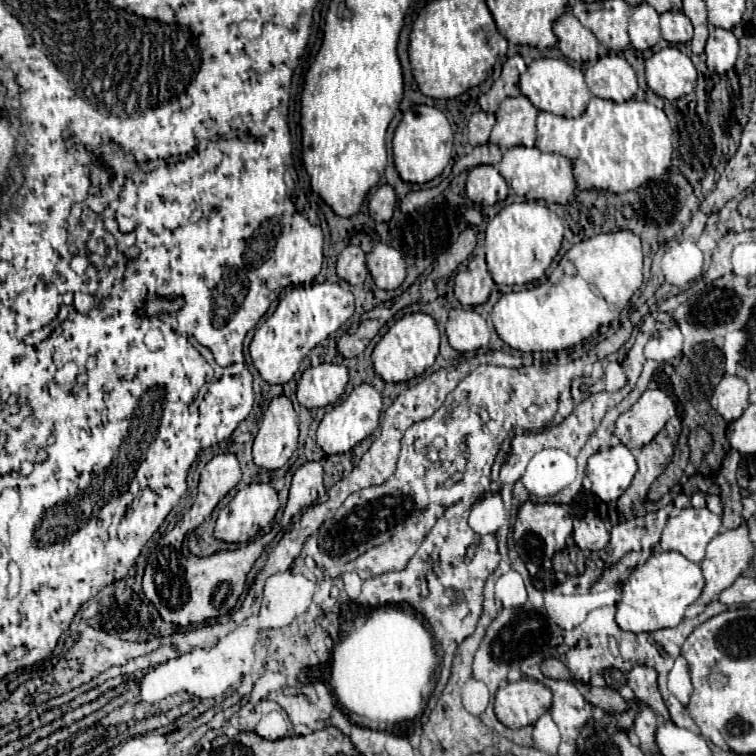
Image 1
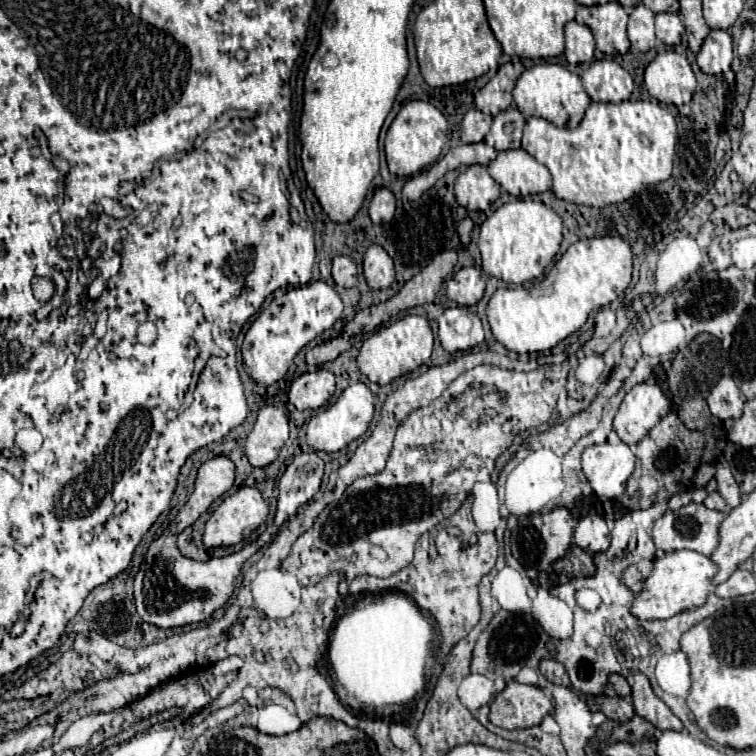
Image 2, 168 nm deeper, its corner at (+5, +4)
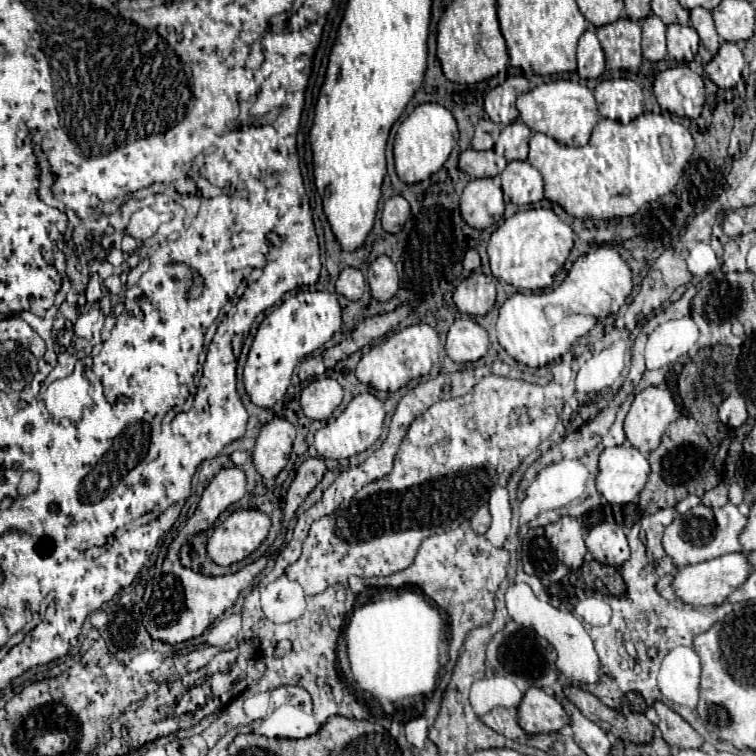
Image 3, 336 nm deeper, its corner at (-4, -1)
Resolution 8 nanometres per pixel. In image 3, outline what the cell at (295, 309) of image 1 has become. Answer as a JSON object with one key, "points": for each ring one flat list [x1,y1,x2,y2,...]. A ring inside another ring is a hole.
{"points":[[297,291,271,313,267,313,255,333,243,369,243,385,251,403,267,409,281,401,291,383,291,375,297,361,305,359,323,343,327,343,339,327,341,307,337,295,325,291]]}

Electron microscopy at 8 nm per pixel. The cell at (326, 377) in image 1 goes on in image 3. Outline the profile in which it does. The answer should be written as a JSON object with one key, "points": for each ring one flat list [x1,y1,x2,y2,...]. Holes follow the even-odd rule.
{"points":[[315,379,301,393,301,409,309,419,329,419,341,405,343,389,335,379]]}

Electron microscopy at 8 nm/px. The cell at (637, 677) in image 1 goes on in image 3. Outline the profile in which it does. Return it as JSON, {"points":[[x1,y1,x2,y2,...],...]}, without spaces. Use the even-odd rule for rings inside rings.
{"points":[[657,701,653,707,661,719,659,731,661,731,663,739,667,741,667,745,671,745,671,747,677,745,679,749,687,749,687,747,699,749,703,745,703,737,683,717,679,717,673,709,669,709,661,701]]}

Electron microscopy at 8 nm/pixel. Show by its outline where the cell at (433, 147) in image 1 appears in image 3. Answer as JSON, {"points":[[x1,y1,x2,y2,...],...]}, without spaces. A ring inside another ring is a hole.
{"points":[[423,103,419,105,401,125,395,135,395,169,397,177,403,183,419,183,437,173,447,161,449,153,457,145,457,123,449,109,439,103]]}

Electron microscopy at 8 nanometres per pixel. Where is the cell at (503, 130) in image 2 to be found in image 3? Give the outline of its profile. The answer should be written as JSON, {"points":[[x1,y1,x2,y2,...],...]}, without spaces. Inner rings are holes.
{"points":[[515,121,501,131,495,151,501,153,507,161,525,161,529,151,529,137,529,127,523,121]]}

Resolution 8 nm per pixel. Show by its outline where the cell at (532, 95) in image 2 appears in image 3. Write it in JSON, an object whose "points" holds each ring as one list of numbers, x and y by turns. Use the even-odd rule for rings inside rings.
{"points":[[567,79,543,83,543,85,537,85,533,91,523,93,517,99,517,109,519,109,521,121,531,131,545,133,551,139,557,139,557,143,567,145,567,147,585,145,589,141,589,135,591,135,593,127,599,121,597,103,595,103,595,97,593,97,591,89,581,85,581,83,567,81]]}

